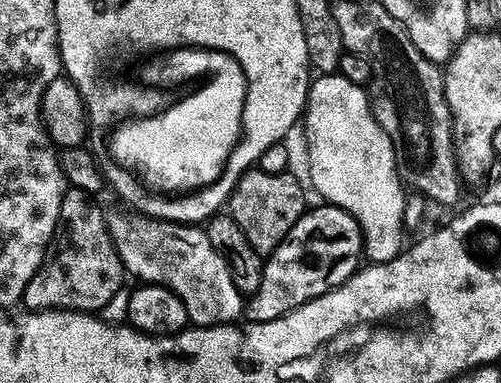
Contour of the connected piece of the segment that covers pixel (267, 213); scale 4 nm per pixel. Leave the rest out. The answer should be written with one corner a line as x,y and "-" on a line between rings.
256,168
248,170
239,184
235,184
228,200
228,213
232,214
235,224
243,228
247,240
251,240
251,248
255,248
255,252
262,256
268,256
285,239
287,232
291,232
291,228
307,209
306,187
301,187
291,175
289,172
272,174

